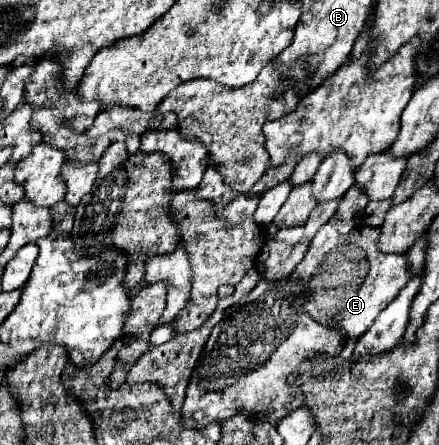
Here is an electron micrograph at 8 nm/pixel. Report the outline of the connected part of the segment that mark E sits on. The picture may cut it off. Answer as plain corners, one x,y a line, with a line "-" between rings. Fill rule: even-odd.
356,227
344,237
326,239
322,231
318,231
292,275
304,281
304,291
310,297
306,311
310,311
316,321
342,329
348,339
364,335
380,309
384,309
408,283
408,277
412,277
408,253
380,253
378,239
380,227

